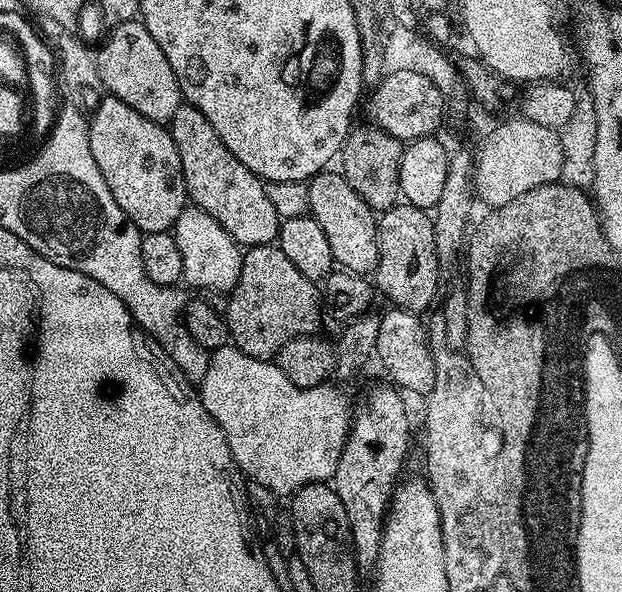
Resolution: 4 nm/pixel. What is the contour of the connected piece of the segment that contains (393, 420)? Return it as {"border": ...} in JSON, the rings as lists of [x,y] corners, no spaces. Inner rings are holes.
{"border":[[[391,384],[376,385],[364,397],[364,406],[355,410],[352,427],[348,430],[348,438],[342,451],[342,459],[338,459],[338,467],[331,479],[331,487],[342,499],[342,507],[346,507],[346,519],[350,519],[352,545],[356,548],[357,570],[375,570],[376,560],[382,547],[384,519],[388,516],[388,507],[392,504],[392,493],[401,480],[400,472],[404,469],[404,460],[408,457],[408,440],[412,437],[412,425],[408,422],[408,409],[404,406],[405,394]]]}

